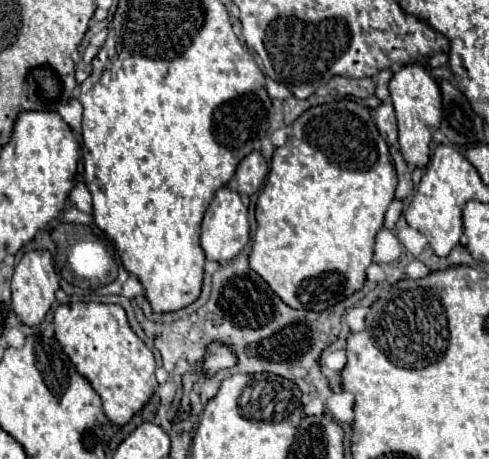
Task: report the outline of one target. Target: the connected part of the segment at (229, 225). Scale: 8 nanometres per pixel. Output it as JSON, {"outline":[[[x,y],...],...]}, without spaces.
{"outline":[[[223,187],[215,193],[215,199],[205,211],[203,225],[201,225],[201,247],[209,261],[231,261],[239,255],[239,251],[249,241],[249,221],[247,221],[247,207],[241,201],[241,195]]]}

